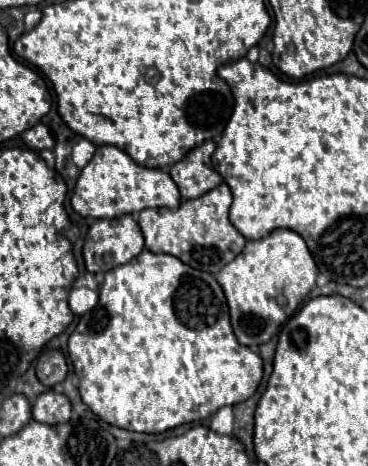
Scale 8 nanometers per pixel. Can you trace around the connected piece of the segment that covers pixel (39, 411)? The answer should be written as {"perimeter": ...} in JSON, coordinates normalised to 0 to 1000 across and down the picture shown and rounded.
{"perimeter":[[[125,839],[114,848],[103,848],[92,873],[87,873],[87,891],[98,903],[125,908],[125,912],[152,912],[152,908],[179,908],[190,899],[196,873],[190,861],[174,843],[152,843],[152,839]]]}

